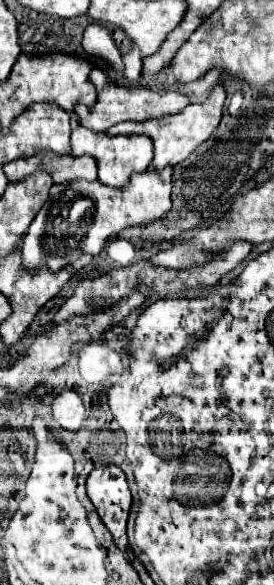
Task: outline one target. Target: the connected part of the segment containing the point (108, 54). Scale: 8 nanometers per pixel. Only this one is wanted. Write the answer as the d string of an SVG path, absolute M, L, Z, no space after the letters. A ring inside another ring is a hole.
M94 23L94 25L88 25L88 27L86 27L82 47L84 47L86 53L96 55L96 57L102 57L104 61L108 61L110 67L112 67L116 73L124 73L122 55L120 55L120 51L116 49L116 45L114 45L114 41L112 41L108 29L104 29L102 25Z

